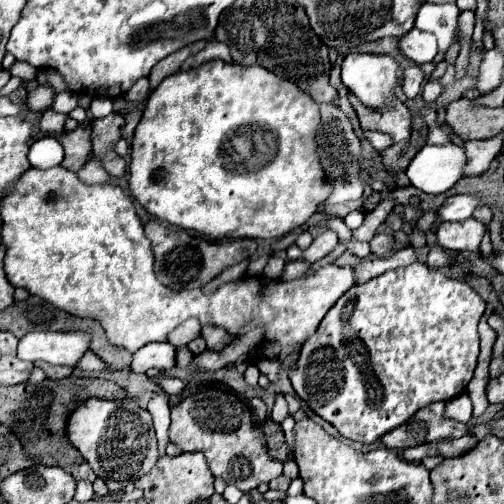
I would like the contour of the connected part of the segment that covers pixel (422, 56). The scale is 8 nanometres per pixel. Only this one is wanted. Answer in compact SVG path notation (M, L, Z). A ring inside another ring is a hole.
M412 28L406 36L400 38L400 50L406 54L414 64L430 64L434 62L438 54L438 42L434 34L420 32L418 28Z

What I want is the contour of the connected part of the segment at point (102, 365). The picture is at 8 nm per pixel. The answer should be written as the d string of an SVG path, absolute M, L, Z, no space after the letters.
M88 350L86 354L84 354L84 358L80 360L80 366L78 368L82 368L82 370L110 370L108 368L108 364L100 358L100 356L96 356L92 350Z

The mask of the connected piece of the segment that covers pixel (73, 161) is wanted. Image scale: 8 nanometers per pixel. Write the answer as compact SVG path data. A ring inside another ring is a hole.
M78 126L74 132L58 134L58 142L64 146L64 162L62 162L62 166L72 172L78 172L92 152L90 128Z

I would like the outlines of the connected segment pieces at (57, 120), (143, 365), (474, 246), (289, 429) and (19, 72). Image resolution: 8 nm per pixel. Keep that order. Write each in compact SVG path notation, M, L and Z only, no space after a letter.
M46 110L46 112L42 114L42 120L40 120L40 130L46 132L46 134L64 132L66 120L68 120L66 114L58 114L58 112L54 112L54 110Z
M154 342L140 348L134 358L130 370L144 374L150 368L158 368L160 372L168 374L176 366L176 348L168 342Z
M468 218L462 222L440 222L436 230L438 244L444 246L446 250L456 250L456 252L478 250L484 234L486 226L476 218Z
M288 416L282 422L282 430L286 434L286 444L288 444L288 458L292 458L292 446L294 446L294 418Z
M14 62L14 66L12 66L12 76L16 76L16 78L20 78L22 82L28 82L28 80L34 80L36 78L36 68L32 66L32 64L26 64L26 62Z

